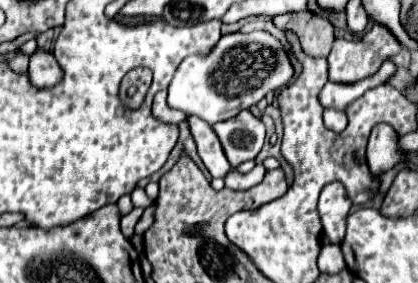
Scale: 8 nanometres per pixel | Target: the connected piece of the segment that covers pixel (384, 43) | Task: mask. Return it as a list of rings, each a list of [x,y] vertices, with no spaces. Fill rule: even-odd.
[[[373,24],[373,28],[359,40],[359,42],[347,42],[345,38],[337,38],[333,44],[331,54],[327,56],[329,62],[329,82],[341,82],[341,84],[353,84],[363,80],[365,76],[371,76],[377,72],[377,68],[389,60],[391,56],[399,54],[401,46],[397,44],[397,40],[393,40],[393,34],[385,28],[381,28],[381,24]]]

